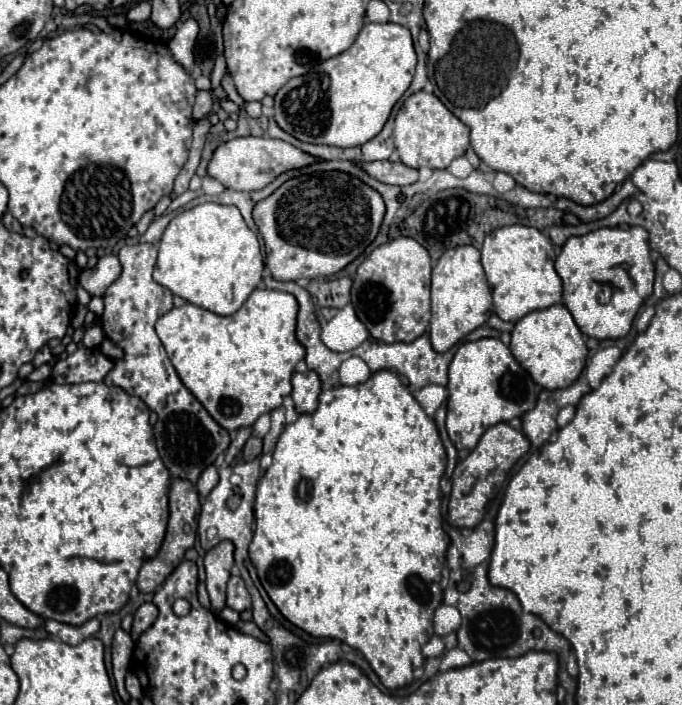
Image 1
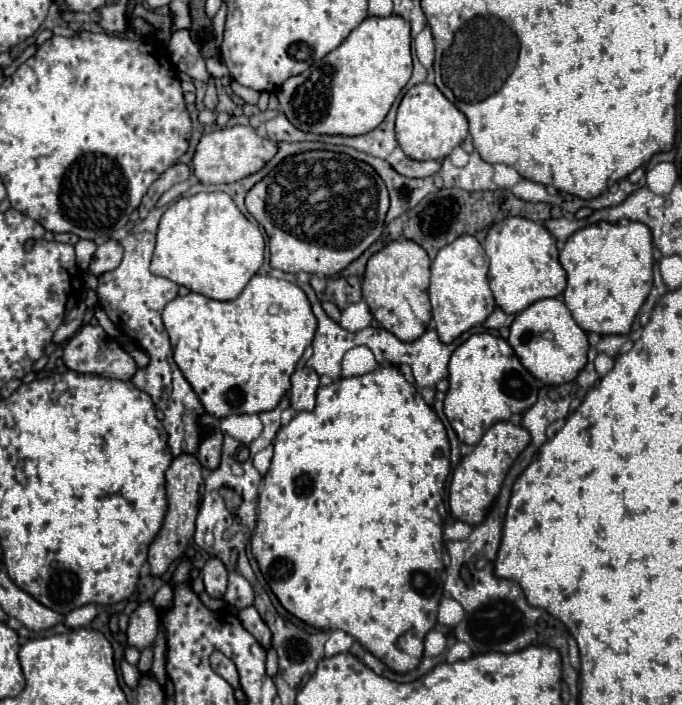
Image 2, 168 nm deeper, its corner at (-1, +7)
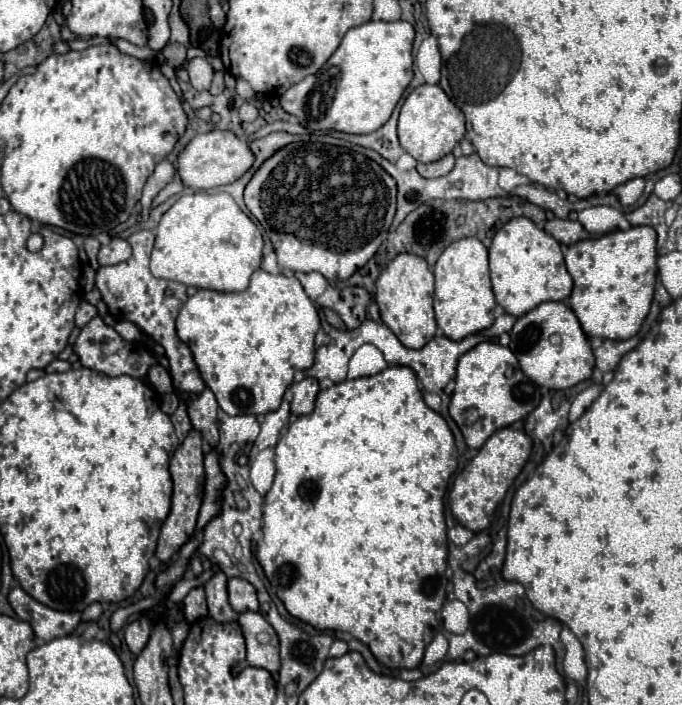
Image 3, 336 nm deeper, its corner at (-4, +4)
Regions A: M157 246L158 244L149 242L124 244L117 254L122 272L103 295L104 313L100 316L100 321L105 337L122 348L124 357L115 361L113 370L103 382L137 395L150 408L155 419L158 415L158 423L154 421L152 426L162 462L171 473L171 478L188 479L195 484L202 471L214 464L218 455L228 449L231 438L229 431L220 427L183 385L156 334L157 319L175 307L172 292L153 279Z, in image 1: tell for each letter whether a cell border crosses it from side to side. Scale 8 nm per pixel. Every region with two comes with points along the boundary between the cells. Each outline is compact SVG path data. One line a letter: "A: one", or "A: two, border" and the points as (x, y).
A: one

